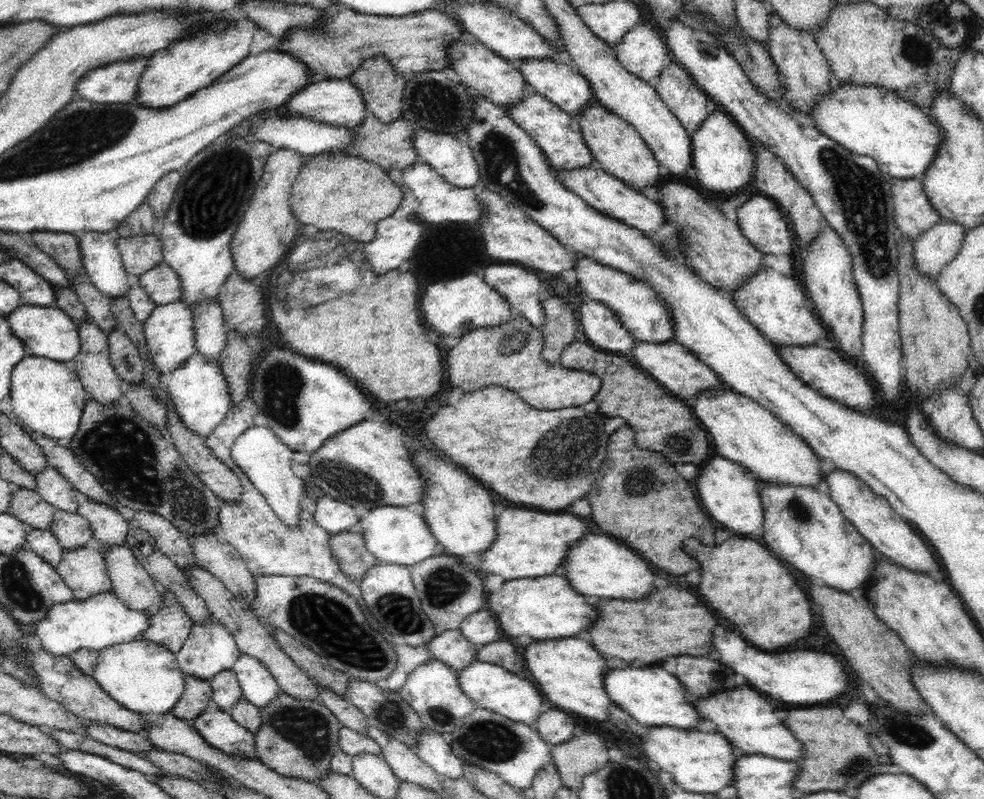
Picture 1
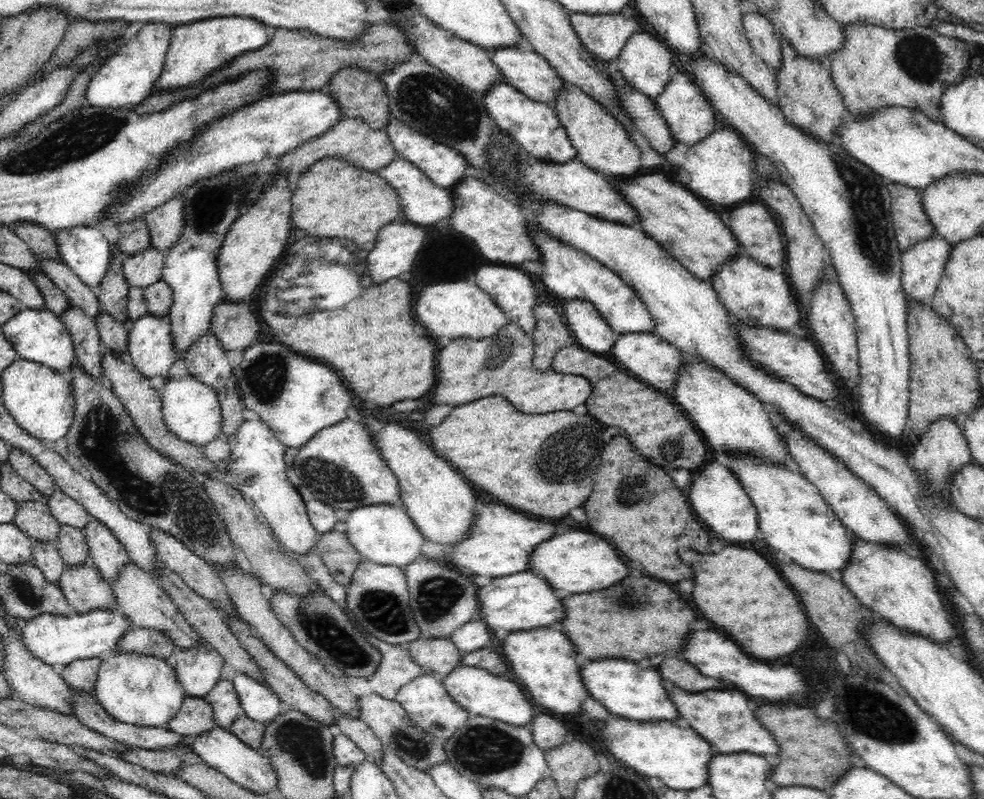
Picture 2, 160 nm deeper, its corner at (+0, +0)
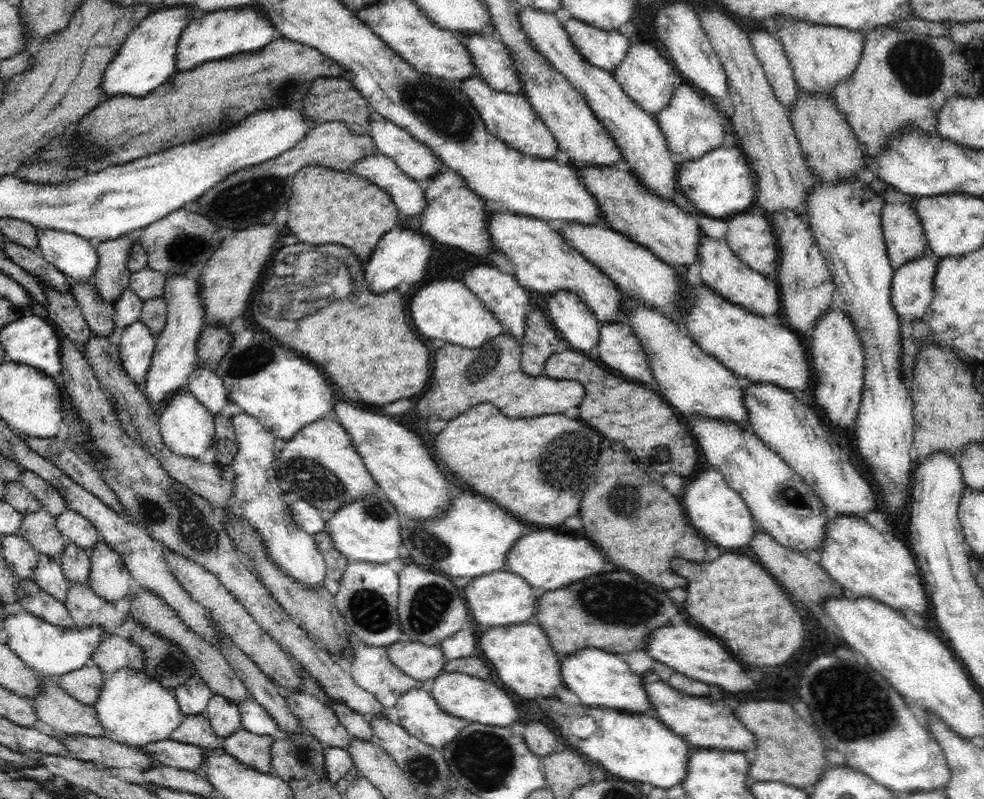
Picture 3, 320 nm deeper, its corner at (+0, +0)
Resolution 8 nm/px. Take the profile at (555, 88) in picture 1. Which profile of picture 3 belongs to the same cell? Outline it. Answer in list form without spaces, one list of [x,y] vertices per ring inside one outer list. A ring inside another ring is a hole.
[[[493,31],[461,36],[461,42],[475,63],[475,74],[487,82],[492,90],[523,94],[522,78],[519,78],[515,57],[504,43],[494,38]]]

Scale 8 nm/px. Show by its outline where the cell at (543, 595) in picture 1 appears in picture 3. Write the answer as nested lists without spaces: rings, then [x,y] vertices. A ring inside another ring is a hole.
[[[504,570],[473,578],[463,588],[463,597],[467,602],[469,612],[481,626],[528,623],[530,618],[535,617],[539,596],[540,591],[534,589],[520,575]]]

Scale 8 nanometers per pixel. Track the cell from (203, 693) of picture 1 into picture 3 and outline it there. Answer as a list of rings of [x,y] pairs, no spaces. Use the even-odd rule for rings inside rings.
[[[204,714],[186,716],[169,738],[175,739],[176,742],[191,743],[206,751],[222,747],[222,742],[225,740],[214,732]]]

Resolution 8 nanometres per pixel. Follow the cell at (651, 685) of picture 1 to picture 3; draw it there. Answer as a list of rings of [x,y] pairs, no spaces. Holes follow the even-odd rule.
[[[588,647],[563,657],[561,674],[564,674],[564,687],[576,693],[582,705],[642,715],[652,714],[652,702],[648,699],[647,684],[644,682],[645,674],[633,673],[621,656],[605,649]]]

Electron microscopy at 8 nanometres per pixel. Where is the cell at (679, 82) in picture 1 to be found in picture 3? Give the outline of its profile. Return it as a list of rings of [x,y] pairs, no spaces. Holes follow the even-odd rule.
[[[686,83],[673,91],[668,104],[655,116],[660,130],[666,137],[670,152],[682,156],[682,160],[700,158],[713,147],[724,144],[724,134],[728,129],[728,121],[720,115],[718,105],[711,102],[695,87]]]

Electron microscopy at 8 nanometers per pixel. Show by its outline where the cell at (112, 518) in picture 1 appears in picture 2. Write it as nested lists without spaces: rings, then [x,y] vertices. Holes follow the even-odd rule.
[[[91,517],[84,534],[89,546],[89,560],[108,584],[113,584],[122,568],[131,562],[127,550],[112,531]]]

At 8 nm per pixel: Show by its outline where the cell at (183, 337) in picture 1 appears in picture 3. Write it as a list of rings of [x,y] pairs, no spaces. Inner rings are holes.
[[[139,320],[127,326],[123,331],[120,336],[120,344],[118,344],[122,366],[129,378],[141,384],[145,381],[151,365],[157,338]]]

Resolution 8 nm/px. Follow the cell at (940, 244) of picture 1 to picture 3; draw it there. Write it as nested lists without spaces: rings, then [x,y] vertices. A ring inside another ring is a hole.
[[[927,249],[924,254],[910,258],[894,271],[891,282],[891,303],[901,317],[912,315],[920,321],[926,314],[934,294],[934,278],[940,258]]]

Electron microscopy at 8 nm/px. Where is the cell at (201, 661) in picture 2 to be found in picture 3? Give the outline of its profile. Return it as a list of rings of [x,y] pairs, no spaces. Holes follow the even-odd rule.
[[[194,672],[193,678],[186,680],[174,689],[176,701],[180,705],[180,711],[184,717],[191,715],[202,715],[209,701],[213,698],[208,684],[204,683],[202,677]]]

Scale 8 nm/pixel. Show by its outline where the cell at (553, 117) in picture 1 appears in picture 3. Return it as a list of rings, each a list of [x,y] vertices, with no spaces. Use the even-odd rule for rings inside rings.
[[[479,76],[467,78],[466,81],[456,82],[459,89],[467,95],[468,100],[475,106],[478,114],[483,118],[487,131],[494,134],[502,142],[516,150],[538,158],[552,159],[559,144],[552,136],[552,131],[545,122],[536,114],[530,102],[522,94],[514,94],[500,90],[492,90],[492,87]]]

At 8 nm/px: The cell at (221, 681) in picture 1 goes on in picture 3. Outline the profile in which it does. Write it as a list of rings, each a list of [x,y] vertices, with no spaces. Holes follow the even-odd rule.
[[[222,695],[213,696],[203,714],[208,718],[214,732],[222,738],[241,728],[239,706],[224,699]]]

